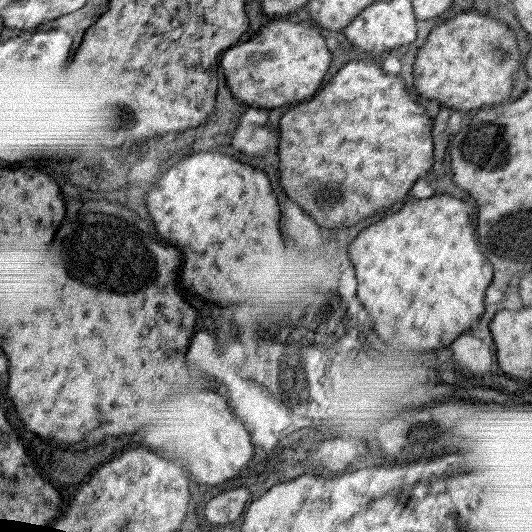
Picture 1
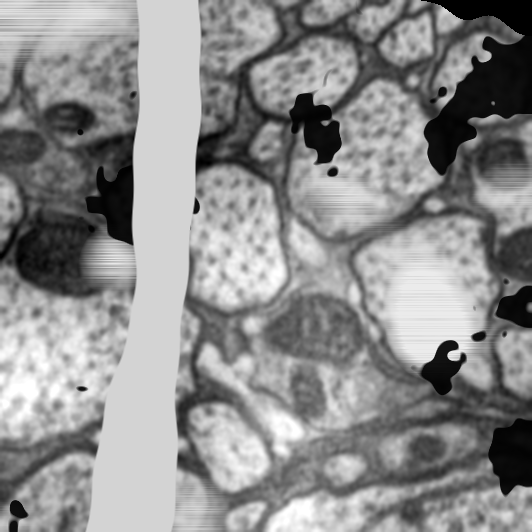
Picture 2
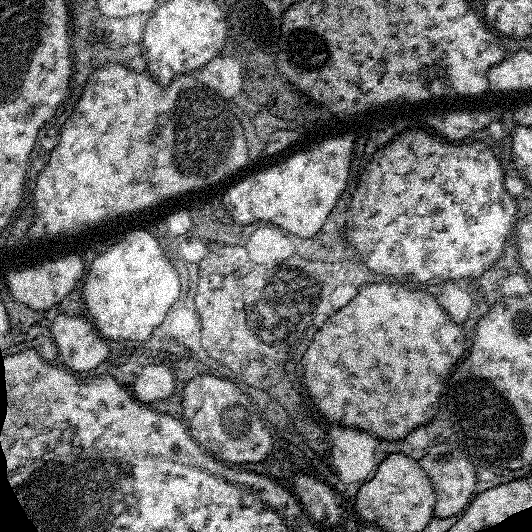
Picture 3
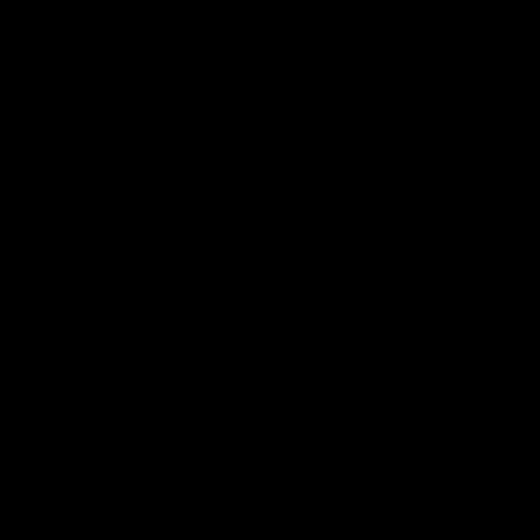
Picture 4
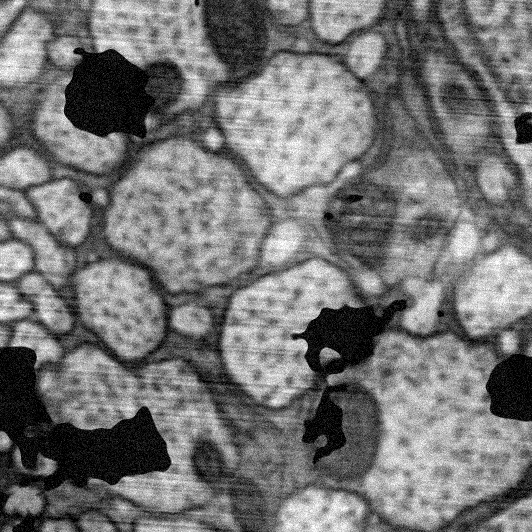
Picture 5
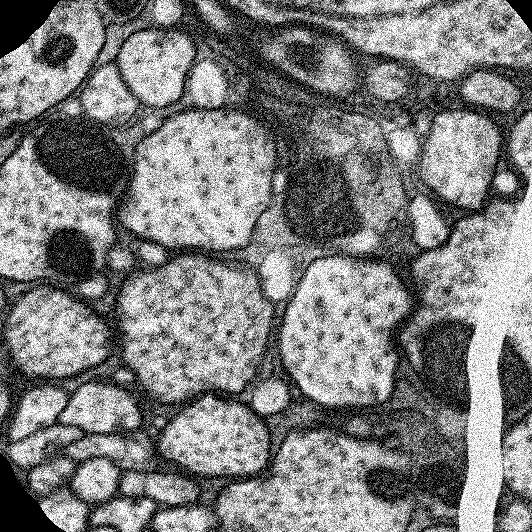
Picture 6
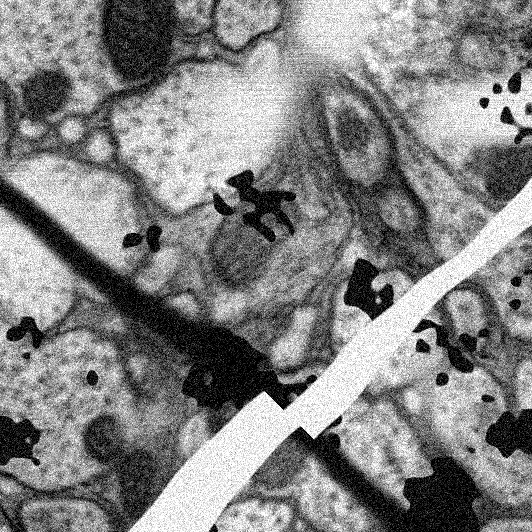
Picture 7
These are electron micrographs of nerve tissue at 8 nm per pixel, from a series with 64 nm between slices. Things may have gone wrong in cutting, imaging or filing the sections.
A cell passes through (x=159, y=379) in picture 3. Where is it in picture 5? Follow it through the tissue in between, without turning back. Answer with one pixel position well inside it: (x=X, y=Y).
(x=497, y=181)

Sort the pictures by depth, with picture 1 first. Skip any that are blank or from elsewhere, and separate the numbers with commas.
1, 2, 5, 6, 7, 3

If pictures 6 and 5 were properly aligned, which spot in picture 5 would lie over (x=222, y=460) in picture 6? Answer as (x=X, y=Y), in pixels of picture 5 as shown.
(x=108, y=324)

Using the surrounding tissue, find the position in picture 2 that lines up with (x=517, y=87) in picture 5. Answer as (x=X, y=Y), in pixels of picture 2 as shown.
(x=417, y=513)

